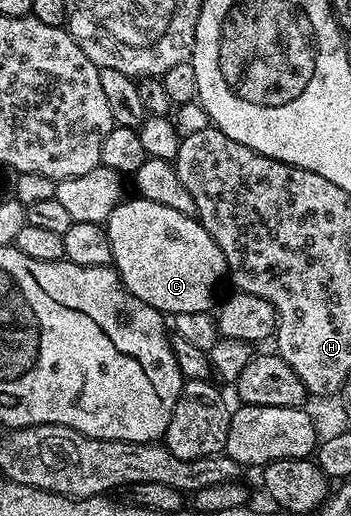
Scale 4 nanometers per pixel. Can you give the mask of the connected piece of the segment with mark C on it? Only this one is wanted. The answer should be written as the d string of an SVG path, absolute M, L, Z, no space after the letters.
M141 197L123 198L121 203L112 209L112 213L105 221L106 236L112 249L112 266L122 279L122 284L132 294L140 297L157 311L173 317L180 313L200 313L210 311L215 306L214 294L218 291L222 279L227 278L228 268L226 258L216 245L216 241L204 229L193 215L176 213L176 209L168 209L168 205L160 205L156 201L148 201Z

